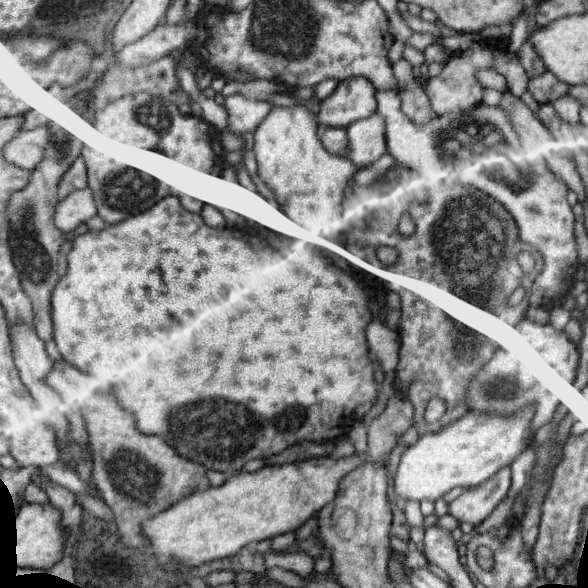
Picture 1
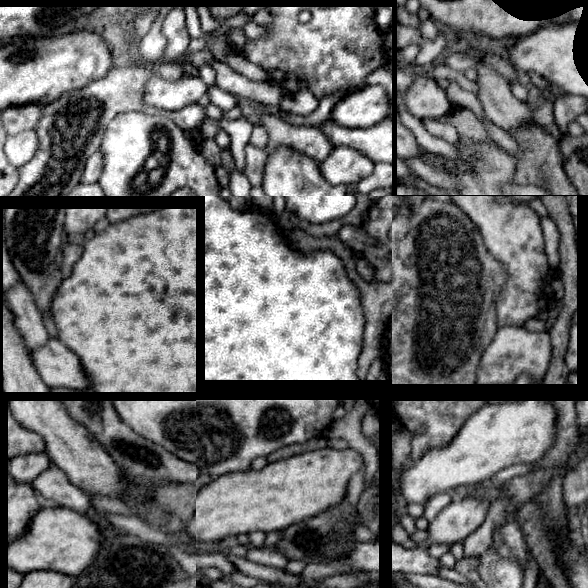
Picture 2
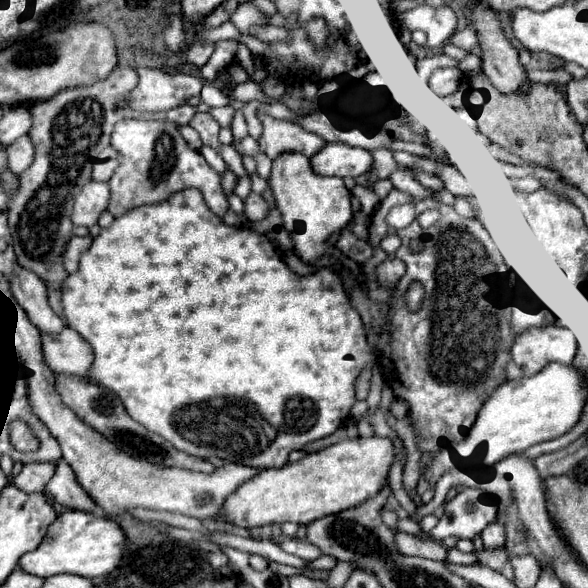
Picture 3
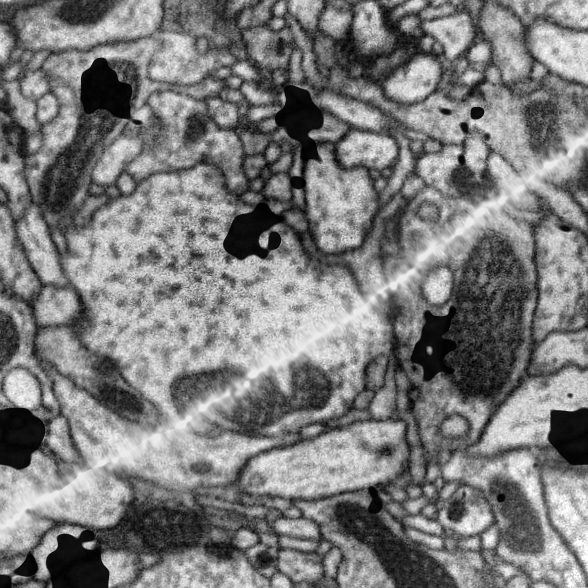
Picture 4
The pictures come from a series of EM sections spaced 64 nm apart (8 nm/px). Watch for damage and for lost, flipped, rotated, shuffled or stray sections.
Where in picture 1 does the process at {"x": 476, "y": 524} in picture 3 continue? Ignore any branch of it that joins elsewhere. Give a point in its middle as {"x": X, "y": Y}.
{"x": 475, "y": 505}

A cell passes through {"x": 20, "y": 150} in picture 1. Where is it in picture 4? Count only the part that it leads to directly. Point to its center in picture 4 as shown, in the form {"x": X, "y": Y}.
{"x": 48, "y": 107}

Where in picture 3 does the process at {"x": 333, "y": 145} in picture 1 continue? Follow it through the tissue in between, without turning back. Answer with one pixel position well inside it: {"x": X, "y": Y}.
{"x": 280, "y": 136}

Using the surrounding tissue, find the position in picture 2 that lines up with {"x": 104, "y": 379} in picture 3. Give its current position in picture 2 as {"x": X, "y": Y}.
{"x": 86, "y": 384}

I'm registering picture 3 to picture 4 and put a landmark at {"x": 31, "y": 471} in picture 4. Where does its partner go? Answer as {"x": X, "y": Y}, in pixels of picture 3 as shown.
{"x": 33, "y": 518}

